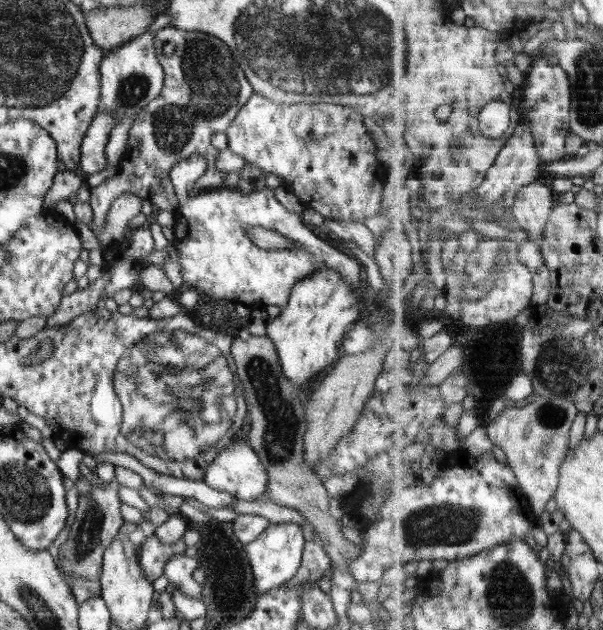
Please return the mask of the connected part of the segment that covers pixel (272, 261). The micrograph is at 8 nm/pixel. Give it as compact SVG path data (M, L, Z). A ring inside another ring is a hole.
M225 188L207 192L197 191L189 196L187 204L178 202L173 214L174 247L177 255L179 255L181 276L187 287L201 290L201 292L205 292L215 299L225 298L228 301L244 303L252 307L269 305L284 308L291 296L293 285L303 277L307 277L315 269L327 268L335 270L351 285L351 288L354 288L360 280L361 264L316 236L309 229L307 223L302 220L301 214L285 209L283 204L277 201L273 189L265 188L261 192L253 192L253 194L247 194L247 196ZM249 227L263 227L267 230L275 230L275 232L279 232L279 234L301 245L298 248L289 249L261 249L249 240L249 236L247 236Z

